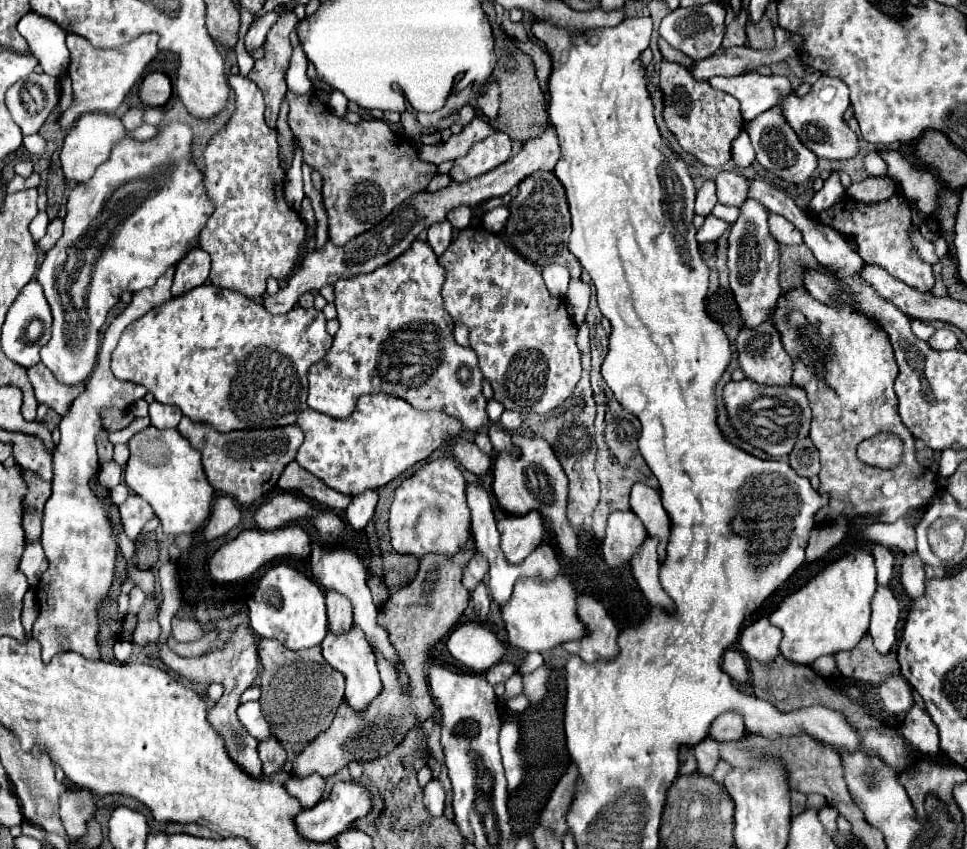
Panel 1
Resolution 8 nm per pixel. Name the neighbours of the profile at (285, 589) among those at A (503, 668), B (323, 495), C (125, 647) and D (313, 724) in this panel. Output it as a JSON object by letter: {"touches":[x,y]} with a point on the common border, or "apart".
{"A":"apart","B":"apart","C":"apart","D":{"touches":[286,646]}}

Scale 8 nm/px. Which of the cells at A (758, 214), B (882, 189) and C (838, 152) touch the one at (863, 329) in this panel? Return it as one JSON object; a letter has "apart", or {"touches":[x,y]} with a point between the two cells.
{"A":{"touches":[774,306]},"B":"apart","C":"apart"}

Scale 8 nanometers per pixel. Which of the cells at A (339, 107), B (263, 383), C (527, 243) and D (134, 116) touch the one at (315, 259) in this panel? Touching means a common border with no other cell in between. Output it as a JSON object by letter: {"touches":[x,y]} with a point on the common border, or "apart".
{"A":"apart","B":{"touches":[273,313]},"C":{"touches":[534,173]},"D":"apart"}

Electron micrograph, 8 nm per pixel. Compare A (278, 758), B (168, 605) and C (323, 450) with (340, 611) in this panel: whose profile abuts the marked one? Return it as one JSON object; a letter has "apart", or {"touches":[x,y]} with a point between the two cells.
{"A":"apart","B":"apart","C":"apart"}

